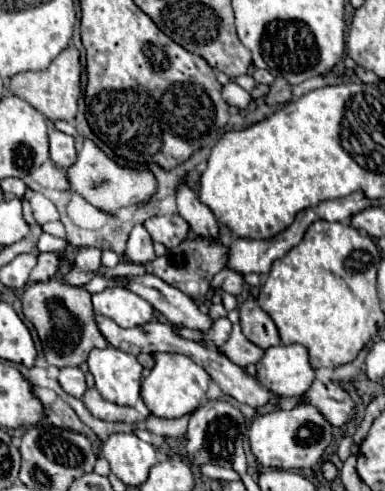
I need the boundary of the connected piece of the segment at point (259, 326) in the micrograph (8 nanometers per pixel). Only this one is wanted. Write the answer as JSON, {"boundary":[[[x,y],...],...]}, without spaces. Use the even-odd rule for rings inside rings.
{"boundary":[[[247,298],[239,306],[239,316],[241,316],[241,328],[247,340],[257,344],[259,348],[269,348],[279,344],[279,334],[277,326],[271,320],[267,312],[261,310],[261,306],[255,302],[255,298]]]}

